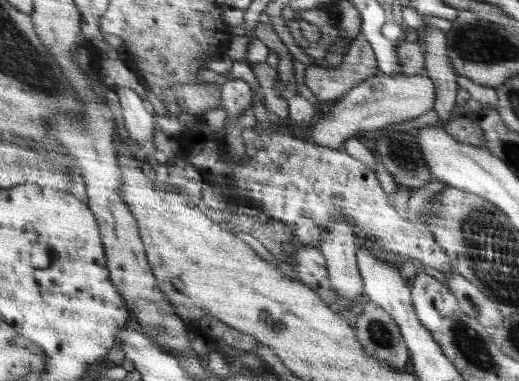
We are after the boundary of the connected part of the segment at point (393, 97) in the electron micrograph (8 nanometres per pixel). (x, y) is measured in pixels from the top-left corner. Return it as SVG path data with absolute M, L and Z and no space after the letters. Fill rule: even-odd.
M376 74L359 85L356 85L338 103L327 112L321 113L306 133L306 141L312 145L326 148L341 149L344 140L357 136L365 130L367 132L379 130L391 124L400 124L406 120L418 118L422 114L434 109L436 89L431 79L414 75L390 76Z

